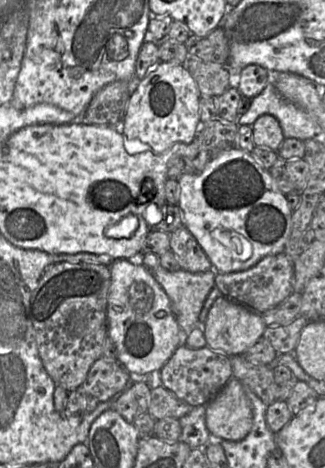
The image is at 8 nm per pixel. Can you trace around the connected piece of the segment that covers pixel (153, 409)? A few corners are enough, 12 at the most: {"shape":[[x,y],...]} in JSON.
{"shape":[[163,385],[151,389],[147,413],[180,418],[194,406]]}

